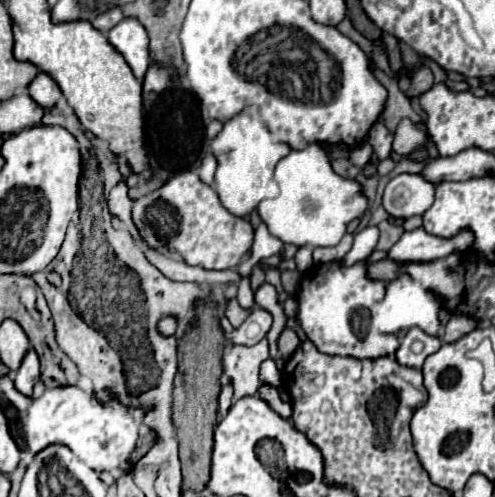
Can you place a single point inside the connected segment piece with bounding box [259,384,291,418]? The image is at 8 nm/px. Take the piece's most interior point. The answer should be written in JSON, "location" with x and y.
{"location":[270,394]}

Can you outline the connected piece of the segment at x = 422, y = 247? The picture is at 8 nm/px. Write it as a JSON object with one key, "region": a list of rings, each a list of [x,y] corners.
{"region":[[[423,228],[405,232],[397,244],[389,250],[389,258],[397,262],[427,262],[427,260],[437,260],[453,250],[465,252],[473,244],[473,232],[471,230],[461,230],[461,234],[455,234],[453,238],[437,238]]]}

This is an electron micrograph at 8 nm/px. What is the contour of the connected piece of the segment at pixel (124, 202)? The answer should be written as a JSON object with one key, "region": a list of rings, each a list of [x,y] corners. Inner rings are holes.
{"region":[[[119,182],[113,190],[111,190],[111,194],[109,194],[109,198],[107,198],[107,206],[109,206],[109,214],[113,214],[115,218],[119,218],[119,220],[125,220],[125,218],[129,218],[131,216],[131,200],[129,200],[129,196],[127,196],[127,184],[125,182]]]}

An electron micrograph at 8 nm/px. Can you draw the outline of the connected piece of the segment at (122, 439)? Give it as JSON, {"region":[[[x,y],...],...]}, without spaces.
{"region":[[[67,386],[45,390],[43,396],[35,398],[26,413],[21,416],[24,418],[22,428],[25,440],[33,454],[49,442],[61,438],[61,444],[69,446],[77,460],[101,472],[115,470],[121,466],[121,462],[127,460],[139,440],[139,426],[145,412],[145,406],[141,406],[139,410],[127,410],[117,400],[109,404],[91,404],[91,396],[87,396],[77,386]]]}

